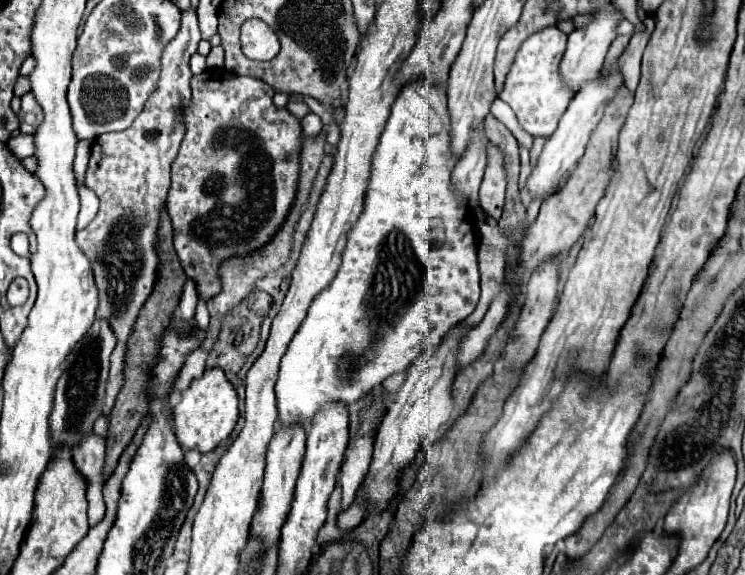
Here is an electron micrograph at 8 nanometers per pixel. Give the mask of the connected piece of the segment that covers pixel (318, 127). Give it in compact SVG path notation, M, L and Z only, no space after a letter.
M308 114L302 118L302 128L304 128L304 136L306 138L314 138L322 132L322 122L316 114Z

